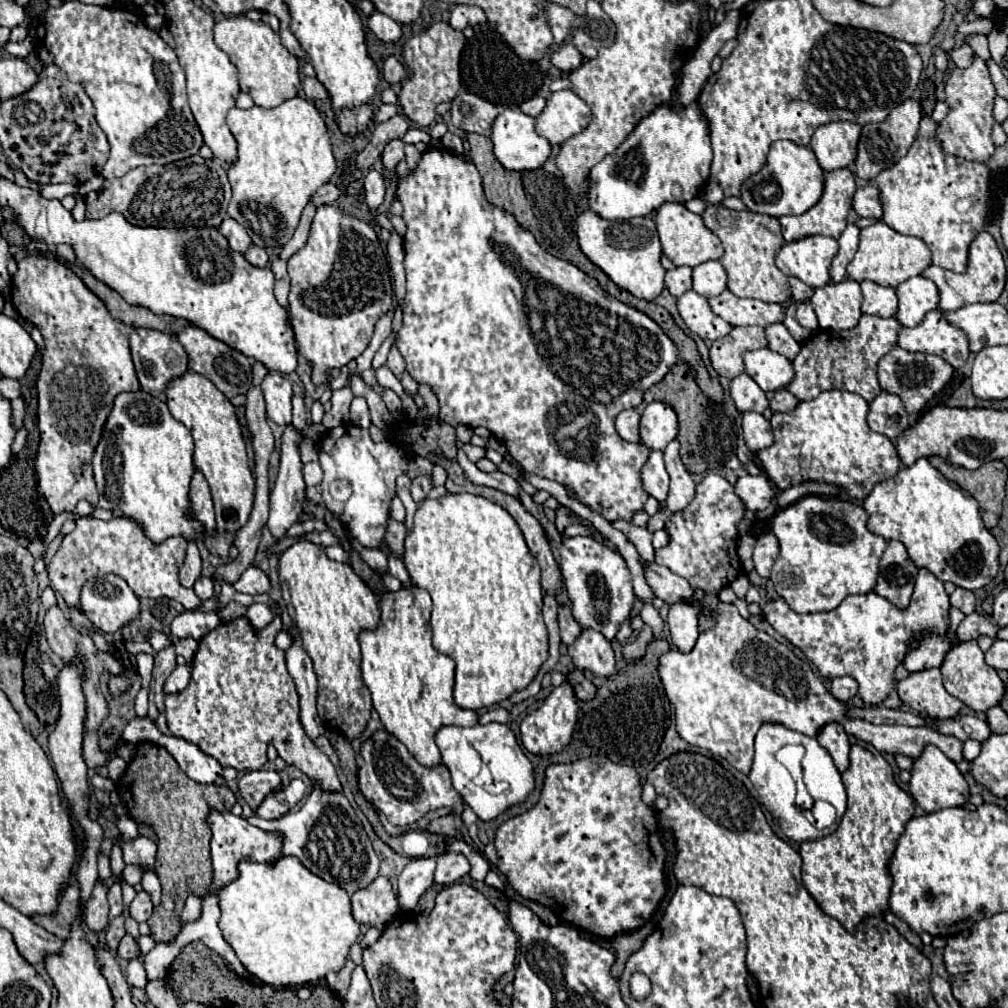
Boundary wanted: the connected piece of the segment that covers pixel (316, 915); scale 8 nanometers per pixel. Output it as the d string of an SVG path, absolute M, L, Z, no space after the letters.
M280 856L270 862L238 862L238 878L216 890L222 910L220 930L250 974L272 986L318 984L328 972L338 972L348 960L350 946L358 940L360 926L350 914L350 896L338 886L312 874L296 856Z

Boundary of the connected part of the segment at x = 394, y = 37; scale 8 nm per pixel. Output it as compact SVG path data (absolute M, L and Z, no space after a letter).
M374 12L368 18L368 28L382 42L398 42L402 38L402 26L382 12Z

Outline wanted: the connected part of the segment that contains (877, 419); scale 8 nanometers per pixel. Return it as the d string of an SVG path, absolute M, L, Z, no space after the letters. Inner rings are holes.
M882 392L876 400L872 400L868 412L868 426L878 434L888 436L890 440L896 440L906 428L910 428L910 416L904 410L900 396Z

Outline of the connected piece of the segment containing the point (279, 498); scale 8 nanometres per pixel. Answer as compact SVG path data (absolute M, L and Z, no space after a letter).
M292 424L286 426L282 438L280 438L280 470L278 470L278 478L276 478L276 484L274 484L274 490L270 494L270 518L268 518L268 528L272 532L272 536L276 540L280 540L286 530L298 520L298 516L302 514L302 504L304 504L304 490L306 490L306 484L304 484L304 478L302 478L302 462L300 462L300 454L298 454L298 434L294 430Z

